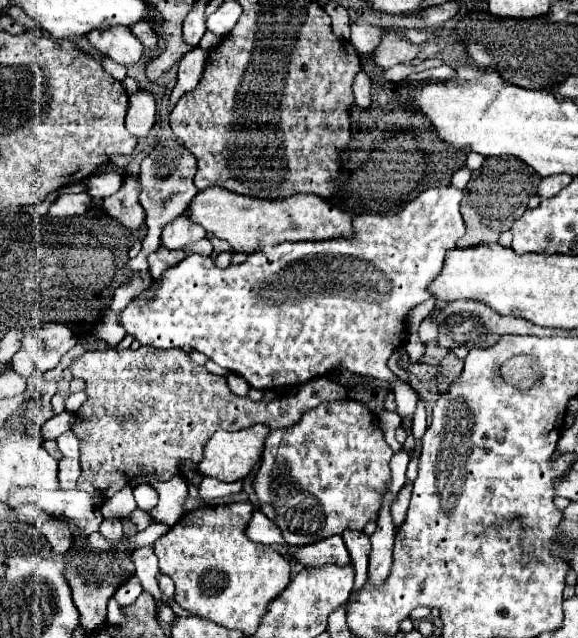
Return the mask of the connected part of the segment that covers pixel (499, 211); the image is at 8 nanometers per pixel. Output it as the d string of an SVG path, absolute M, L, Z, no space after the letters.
M514 157L484 159L482 167L472 173L472 179L468 181L464 197L460 201L460 213L466 223L466 235L462 237L462 241L458 241L458 247L466 249L482 243L498 243L500 233L510 229L514 221L518 221L528 209L528 199L536 193L538 181L538 173L530 173L530 169L526 169L526 165L522 165L522 161Z

